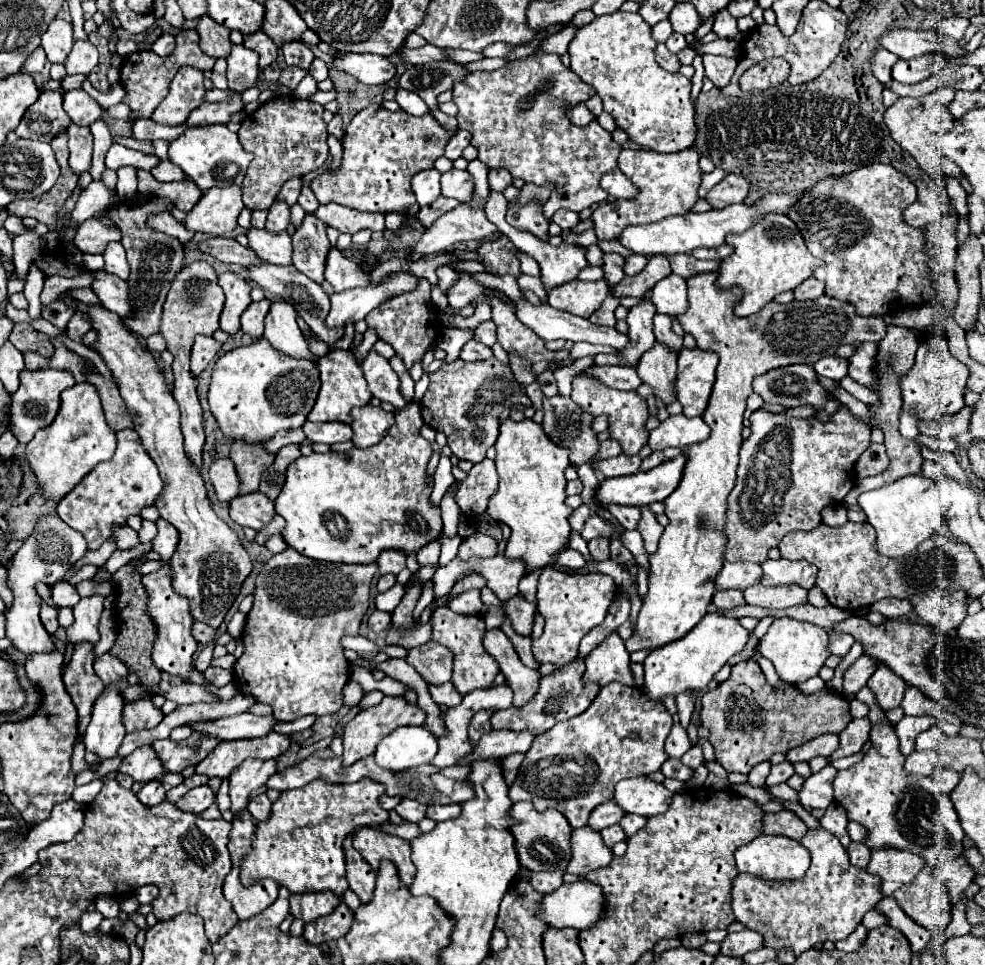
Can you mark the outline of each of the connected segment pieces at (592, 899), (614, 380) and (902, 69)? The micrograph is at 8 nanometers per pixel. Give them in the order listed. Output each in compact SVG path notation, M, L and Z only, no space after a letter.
M580 879L578 883L562 883L558 891L552 891L550 895L542 895L538 901L538 919L552 927L574 927L574 929L588 929L602 917L602 891L598 885L588 883Z
M614 365L614 367L594 367L592 371L584 371L588 375L594 375L598 377L602 383L606 383L608 387L612 389L620 389L620 391L636 391L640 385L642 385L642 379L636 371L636 367L620 367L620 365Z
M930 53L920 59L910 59L910 61L900 59L892 69L892 79L904 85L914 85L940 73L944 65L946 65L946 57L942 53Z

